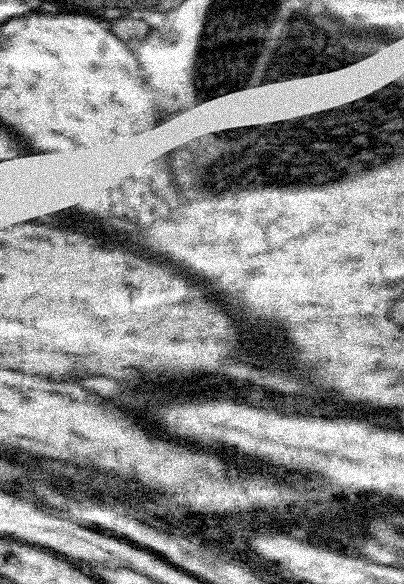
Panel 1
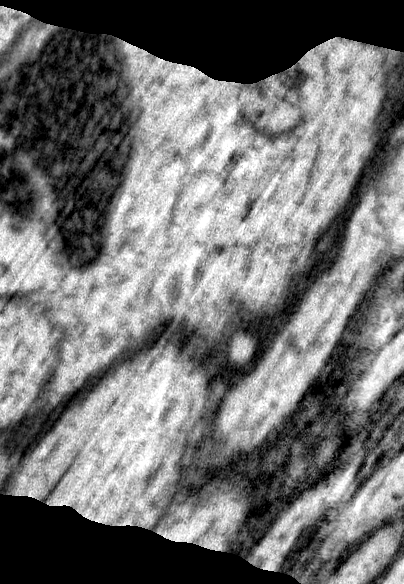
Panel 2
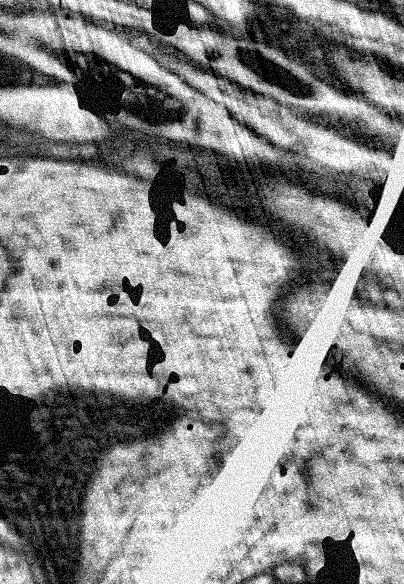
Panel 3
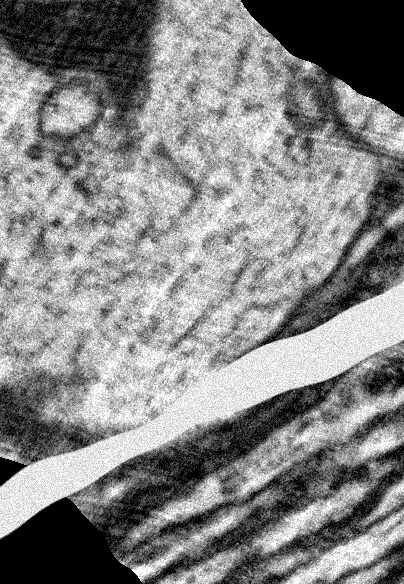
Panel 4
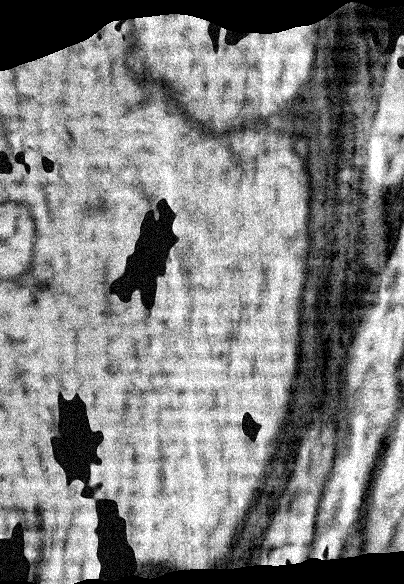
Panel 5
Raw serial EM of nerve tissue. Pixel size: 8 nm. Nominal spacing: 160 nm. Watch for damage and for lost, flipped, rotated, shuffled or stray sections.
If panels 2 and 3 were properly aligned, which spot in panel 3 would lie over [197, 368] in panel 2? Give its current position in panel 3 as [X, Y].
[264, 273]

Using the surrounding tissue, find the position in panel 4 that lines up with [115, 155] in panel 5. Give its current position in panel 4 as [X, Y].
[211, 114]

